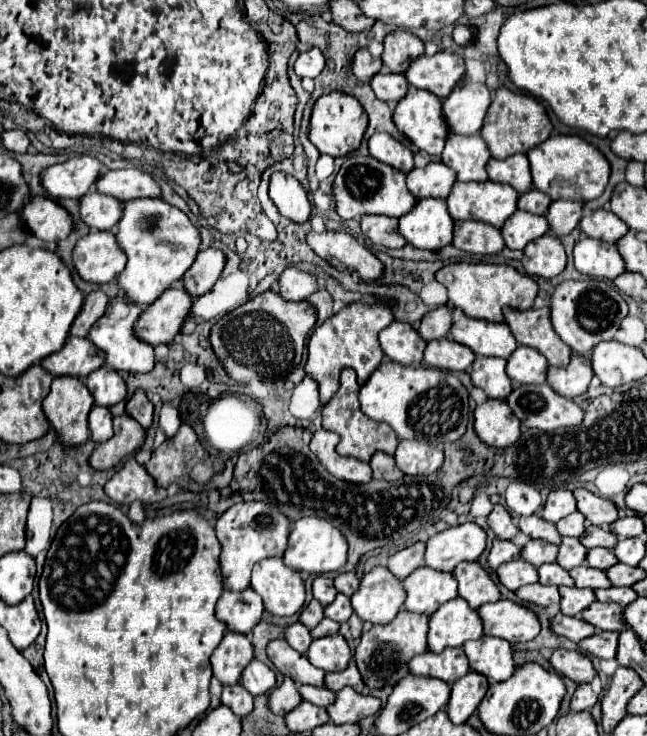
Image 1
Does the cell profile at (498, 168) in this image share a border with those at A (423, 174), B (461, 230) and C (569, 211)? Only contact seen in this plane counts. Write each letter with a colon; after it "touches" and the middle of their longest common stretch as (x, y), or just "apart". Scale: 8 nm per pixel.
A: apart
B: apart
C: apart

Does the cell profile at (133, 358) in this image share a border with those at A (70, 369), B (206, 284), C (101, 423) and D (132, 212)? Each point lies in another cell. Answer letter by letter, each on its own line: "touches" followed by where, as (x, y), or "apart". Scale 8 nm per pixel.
A: touches (97, 349)
B: apart
C: apart
D: touches (132, 303)

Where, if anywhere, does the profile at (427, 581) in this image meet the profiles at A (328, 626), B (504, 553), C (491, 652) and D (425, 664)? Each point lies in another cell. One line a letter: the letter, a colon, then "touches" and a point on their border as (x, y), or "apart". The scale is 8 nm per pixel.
A: apart
B: apart
C: apart
D: apart

